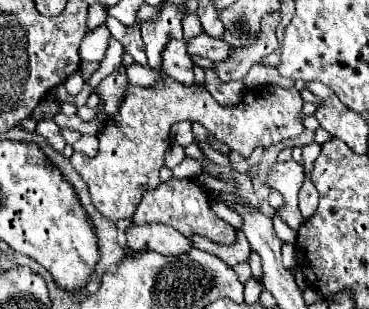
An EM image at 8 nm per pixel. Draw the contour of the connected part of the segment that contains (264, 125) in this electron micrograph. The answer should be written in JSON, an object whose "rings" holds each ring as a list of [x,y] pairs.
{"rings":[[[164,76],[164,84],[154,86],[154,88],[142,88],[142,86],[128,84],[128,88],[124,90],[120,110],[114,116],[106,118],[104,130],[98,134],[98,140],[100,140],[98,154],[94,158],[90,158],[90,156],[74,152],[70,158],[73,167],[82,176],[88,190],[92,192],[92,202],[100,214],[104,214],[106,218],[110,218],[114,222],[122,220],[122,218],[132,218],[132,212],[136,212],[144,192],[148,192],[160,184],[158,172],[164,164],[164,154],[170,148],[170,128],[172,128],[172,124],[182,122],[182,120],[200,122],[218,140],[222,140],[232,150],[236,150],[248,158],[254,152],[254,148],[258,148],[258,146],[268,148],[280,140],[296,138],[300,134],[300,130],[302,130],[302,96],[300,96],[300,90],[296,90],[296,88],[286,90],[280,86],[272,86],[268,90],[262,90],[256,94],[248,92],[238,106],[220,106],[218,102],[214,102],[214,98],[210,96],[210,92],[204,86],[202,88],[194,88],[194,86],[186,88],[182,84],[176,84],[170,76]]]}

